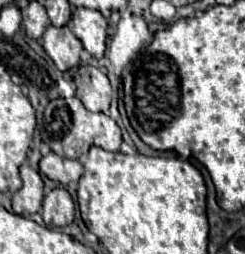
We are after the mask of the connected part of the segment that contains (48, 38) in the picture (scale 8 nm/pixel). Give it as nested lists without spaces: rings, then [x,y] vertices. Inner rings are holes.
[[[49,25],[43,35],[43,49],[53,59],[59,71],[67,71],[79,65],[79,55],[83,51],[83,45],[67,25],[65,27]]]

